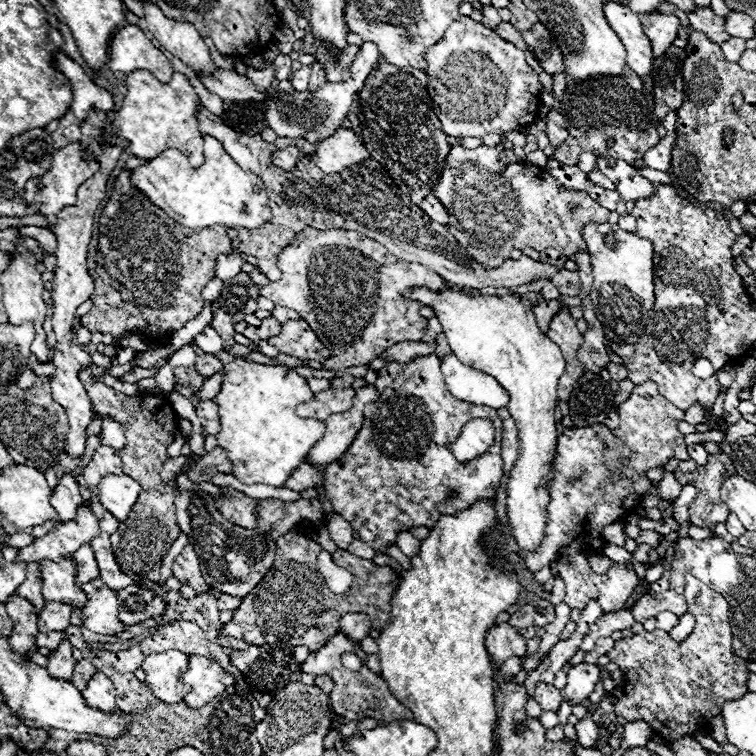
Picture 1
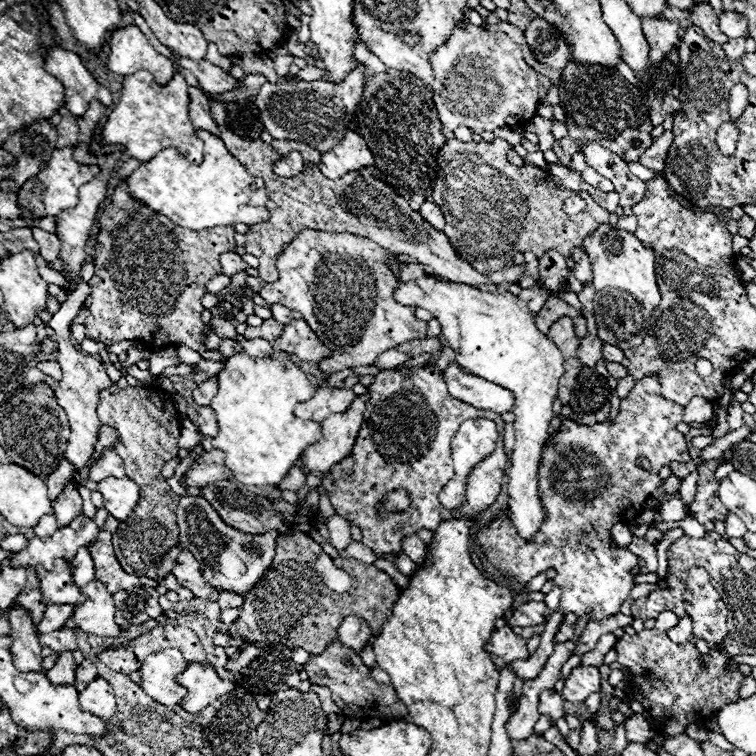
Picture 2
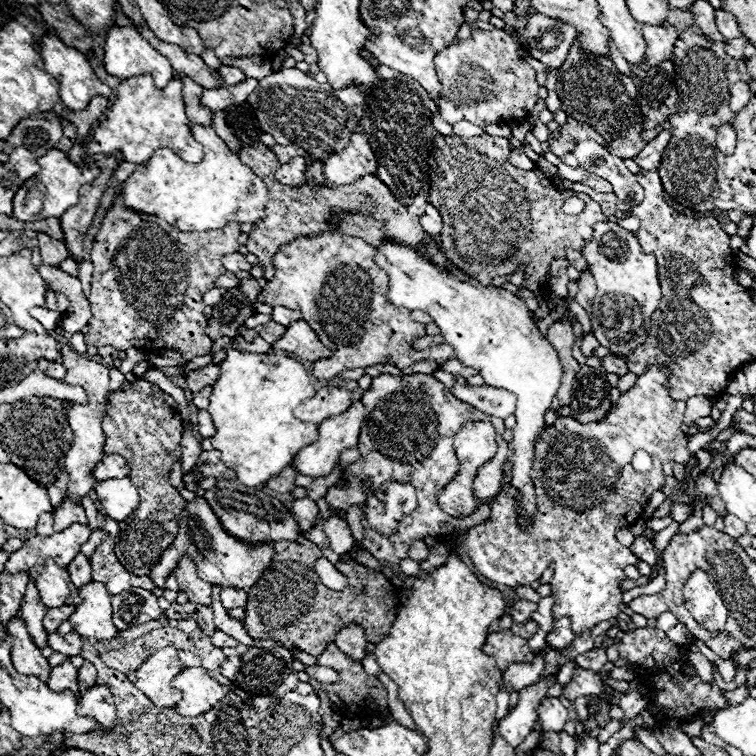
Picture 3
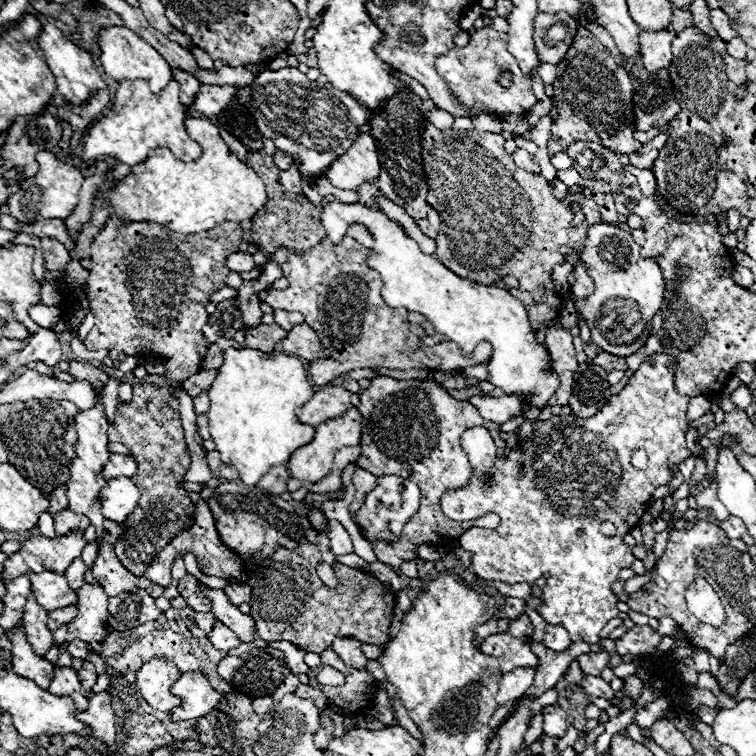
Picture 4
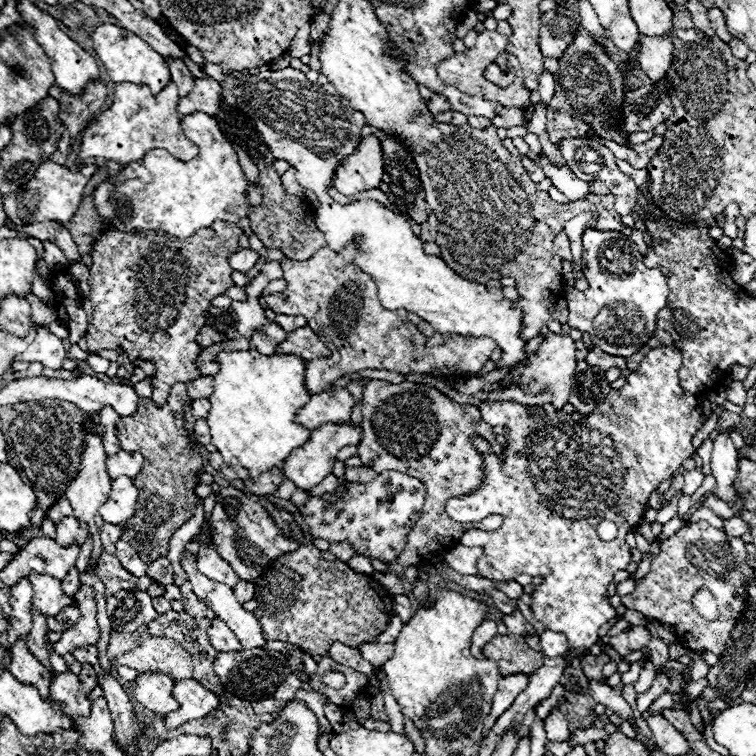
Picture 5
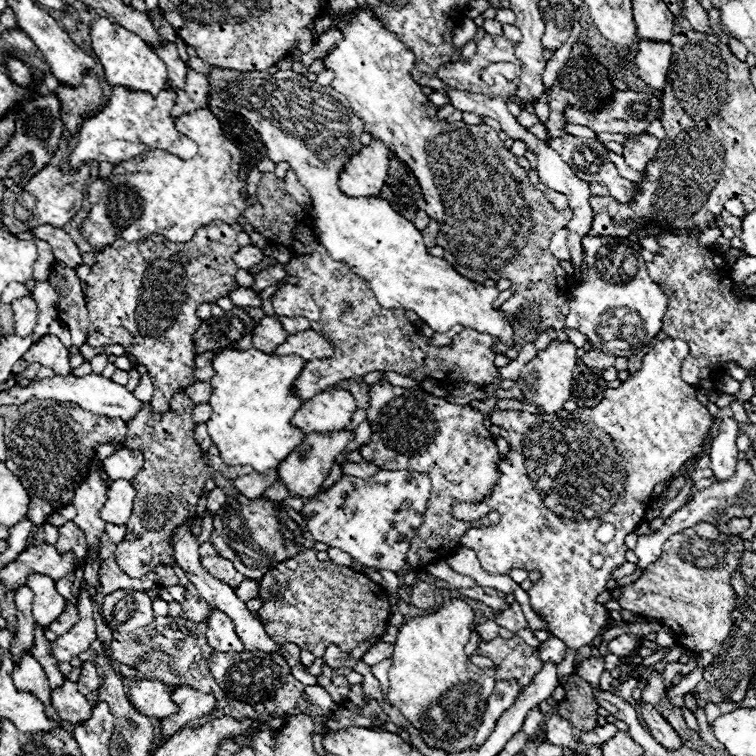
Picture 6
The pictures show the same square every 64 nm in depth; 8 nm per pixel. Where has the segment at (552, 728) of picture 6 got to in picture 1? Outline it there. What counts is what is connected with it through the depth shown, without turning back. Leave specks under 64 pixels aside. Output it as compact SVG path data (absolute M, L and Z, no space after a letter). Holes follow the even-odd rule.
M538 682L536 684L536 690L534 690L534 700L542 706L542 710L558 710L560 708L560 702L562 702L562 694L560 690L554 686L554 684L544 684L544 682Z

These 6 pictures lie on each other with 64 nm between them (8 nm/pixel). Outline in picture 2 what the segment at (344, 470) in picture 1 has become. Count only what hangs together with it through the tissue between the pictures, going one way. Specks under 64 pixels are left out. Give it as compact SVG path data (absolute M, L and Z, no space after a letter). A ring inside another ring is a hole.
M428 364L414 366L414 368L404 366L400 370L396 370L396 368L380 370L380 374L376 374L374 382L368 386L368 392L370 392L370 402L366 404L366 410L364 410L364 414L366 414L364 426L360 428L360 434L356 438L356 446L352 448L350 456L344 458L344 462L338 462L336 466L332 466L332 470L328 474L322 476L326 494L336 510L336 514L340 514L342 518L346 518L348 522L352 522L354 526L358 526L362 530L362 544L372 548L378 556L390 556L394 552L402 552L400 544L402 544L404 536L416 534L420 528L436 530L438 524L442 520L452 518L452 514L456 514L456 516L478 514L480 510L486 510L496 500L496 496L500 494L500 488L502 488L504 468L508 464L508 458L504 454L504 442L502 442L504 420L498 414L494 414L492 410L480 410L474 406L466 406L466 402L452 398L446 390L446 382L444 382L438 366L428 366ZM468 418L494 420L496 428L498 428L498 440L496 440L496 448L494 448L492 456L486 456L468 474L468 478L466 478L466 502L456 512L450 512L438 502L438 494L454 478L450 440L458 432L460 424ZM400 488L406 490L406 494L410 496L410 506L402 514L380 512L378 504L382 502L382 498L388 492L400 490Z

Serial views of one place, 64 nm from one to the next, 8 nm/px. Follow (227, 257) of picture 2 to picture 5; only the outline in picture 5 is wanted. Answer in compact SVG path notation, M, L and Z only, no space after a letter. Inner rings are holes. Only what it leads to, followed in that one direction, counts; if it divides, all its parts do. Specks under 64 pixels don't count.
M250 248L238 250L232 254L232 258L228 258L228 264L232 266L232 270L238 270L238 272L248 272L256 262L258 262L258 252Z

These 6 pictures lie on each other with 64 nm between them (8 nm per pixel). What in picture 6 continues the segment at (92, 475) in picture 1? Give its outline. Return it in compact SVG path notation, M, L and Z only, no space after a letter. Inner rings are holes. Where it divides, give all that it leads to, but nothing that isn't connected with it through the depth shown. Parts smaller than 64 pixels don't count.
M120 448L116 450L112 456L104 458L104 470L108 474L110 480L116 478L136 478L138 472L144 466L144 456L140 450L128 450L128 448Z

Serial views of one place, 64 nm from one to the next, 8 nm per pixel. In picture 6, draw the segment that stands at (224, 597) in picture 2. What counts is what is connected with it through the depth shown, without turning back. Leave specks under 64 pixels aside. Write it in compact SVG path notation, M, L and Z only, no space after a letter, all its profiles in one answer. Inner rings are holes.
M244 580L242 584L238 584L234 588L236 596L242 600L242 602L248 602L252 598L258 598L258 582L252 582L252 580Z

